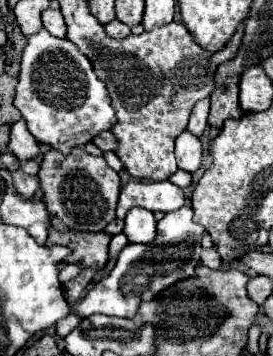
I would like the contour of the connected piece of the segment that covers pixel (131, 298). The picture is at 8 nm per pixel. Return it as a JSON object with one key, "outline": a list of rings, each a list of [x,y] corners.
{"outline":[[[180,207],[174,213],[166,213],[160,219],[156,239],[148,245],[128,243],[108,273],[106,279],[96,283],[88,295],[72,305],[72,311],[80,317],[90,317],[94,313],[104,313],[110,317],[136,317],[140,301],[152,301],[162,291],[178,283],[178,279],[196,277],[196,267],[200,263],[204,227],[192,221],[192,207]]]}

